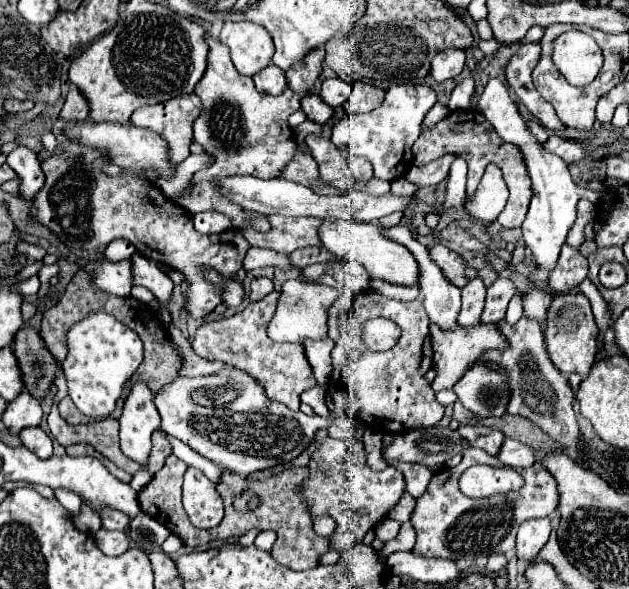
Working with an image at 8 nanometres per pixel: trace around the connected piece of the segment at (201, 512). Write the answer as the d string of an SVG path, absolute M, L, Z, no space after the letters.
M188 467L182 485L184 509L198 529L212 529L224 517L224 505L212 481L196 467Z

